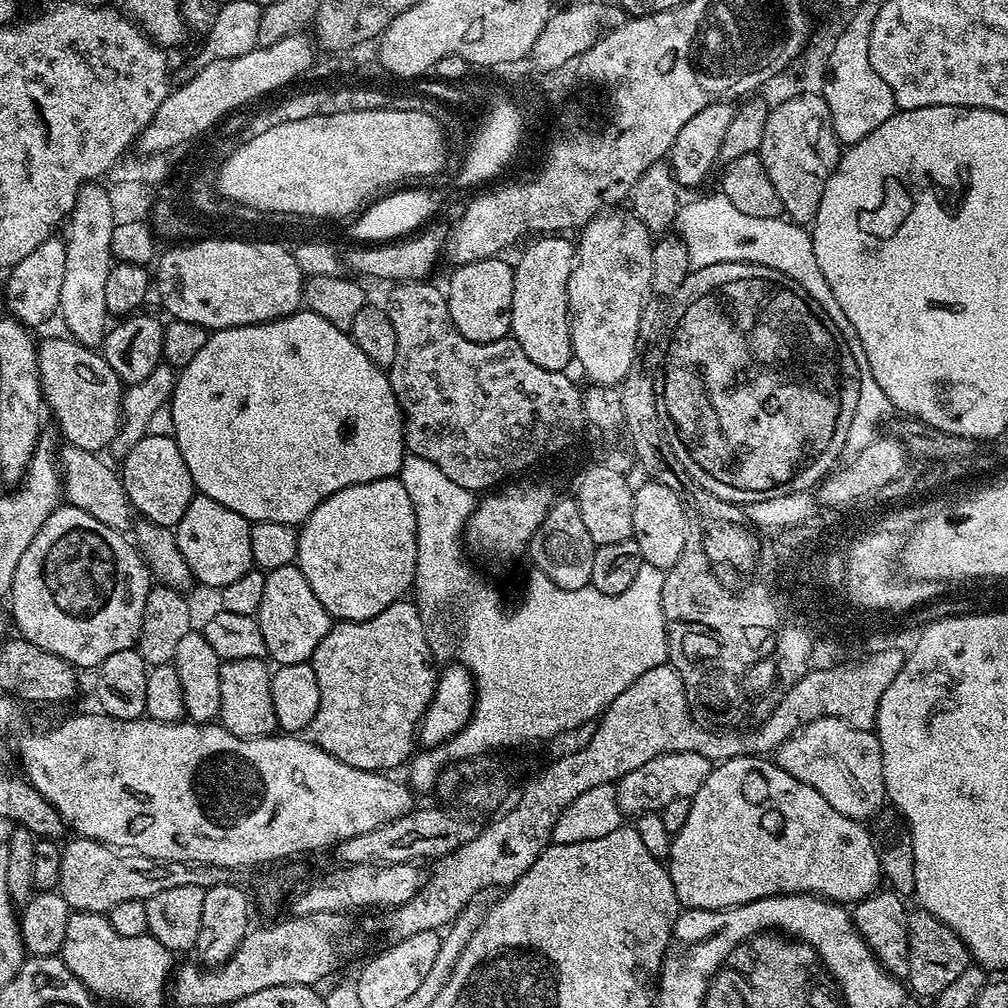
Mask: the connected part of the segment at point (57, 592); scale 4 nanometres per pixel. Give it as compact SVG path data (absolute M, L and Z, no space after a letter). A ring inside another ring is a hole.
M71 506L55 508L50 518L42 522L38 534L34 534L30 546L26 546L18 570L14 570L10 616L14 628L20 631L17 633L34 646L58 654L58 658L77 670L94 670L110 654L133 647L140 639L142 610L146 610L146 594L154 586L154 576L137 545L126 537L123 531L106 526L86 510Z

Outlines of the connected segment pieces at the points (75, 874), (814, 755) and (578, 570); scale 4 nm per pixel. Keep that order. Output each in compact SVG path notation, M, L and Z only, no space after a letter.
M72 838L62 848L62 878L58 890L62 898L66 898L69 908L77 912L106 914L118 906L118 902L145 901L173 886L198 886L205 889L219 884L235 884L238 880L236 876L238 872L235 868L219 868L206 862L178 862L125 854L100 840Z
M818 718L782 742L774 753L774 763L798 782L818 790L834 810L851 820L867 821L885 805L884 763L875 731L858 730L838 718Z
M557 499L552 509L542 518L542 526L534 534L528 544L527 555L532 556L535 571L546 574L550 582L554 582L562 590L582 590L591 585L590 570L594 566L594 554L597 545L592 543L586 525L582 522L582 514L578 510L575 499Z

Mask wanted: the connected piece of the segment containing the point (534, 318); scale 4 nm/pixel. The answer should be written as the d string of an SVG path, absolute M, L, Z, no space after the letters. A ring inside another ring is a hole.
M544 234L533 239L532 244L520 256L520 261L515 261L512 273L514 274L514 306L512 307L511 339L526 350L526 358L542 370L563 372L573 363L572 355L572 321L568 311L568 283L572 268L576 264L576 244L568 241L564 234Z

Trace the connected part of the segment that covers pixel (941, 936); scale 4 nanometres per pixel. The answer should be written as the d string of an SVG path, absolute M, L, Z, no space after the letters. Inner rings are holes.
M916 906L908 913L908 941L910 942L910 970L906 984L917 997L935 998L950 982L962 978L962 970L970 963L968 947L950 930L946 922L934 918L925 908Z

